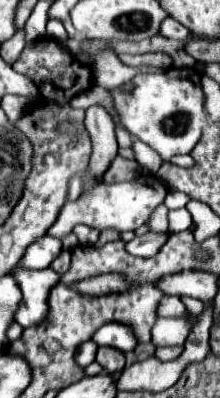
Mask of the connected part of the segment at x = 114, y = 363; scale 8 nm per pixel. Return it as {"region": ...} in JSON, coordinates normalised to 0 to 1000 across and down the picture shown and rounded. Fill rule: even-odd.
{"region":[[[450,872],[441,902],[432,902],[486,937],[532,937],[568,927],[568,892],[550,882],[523,882],[514,872]]]}

